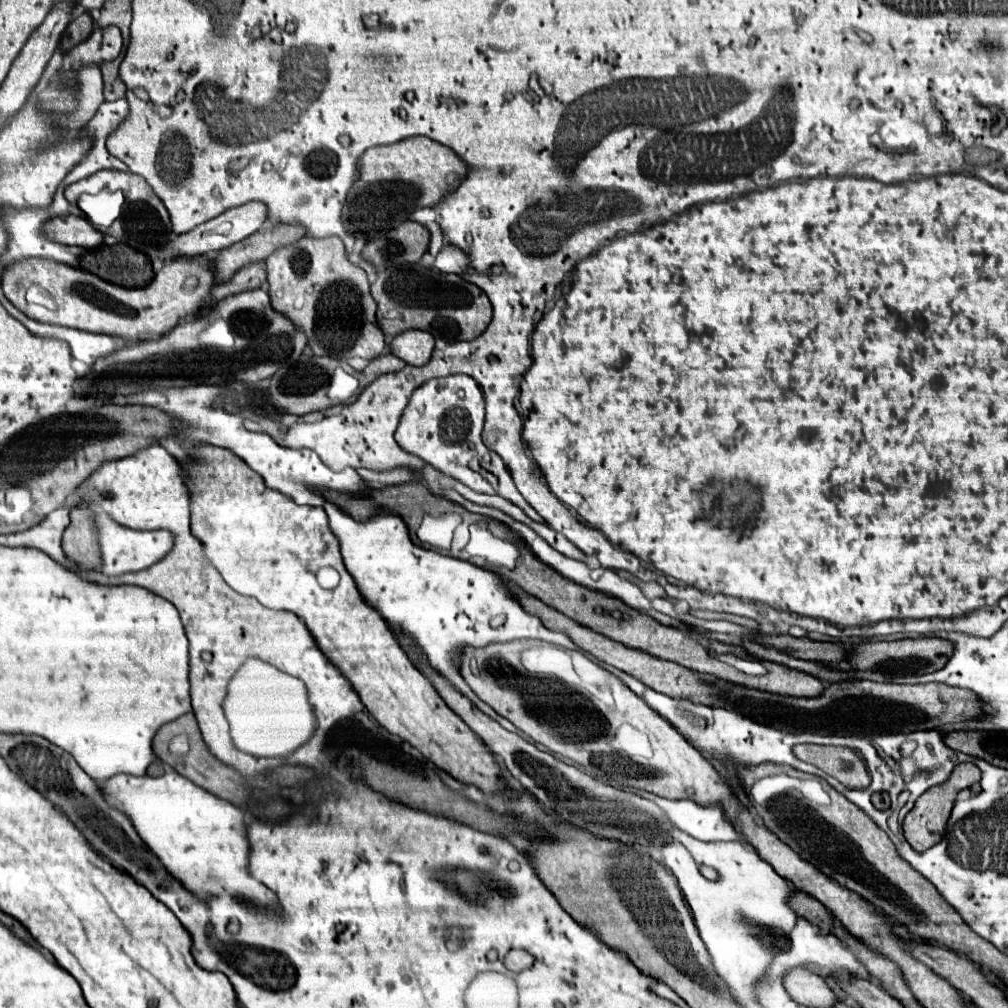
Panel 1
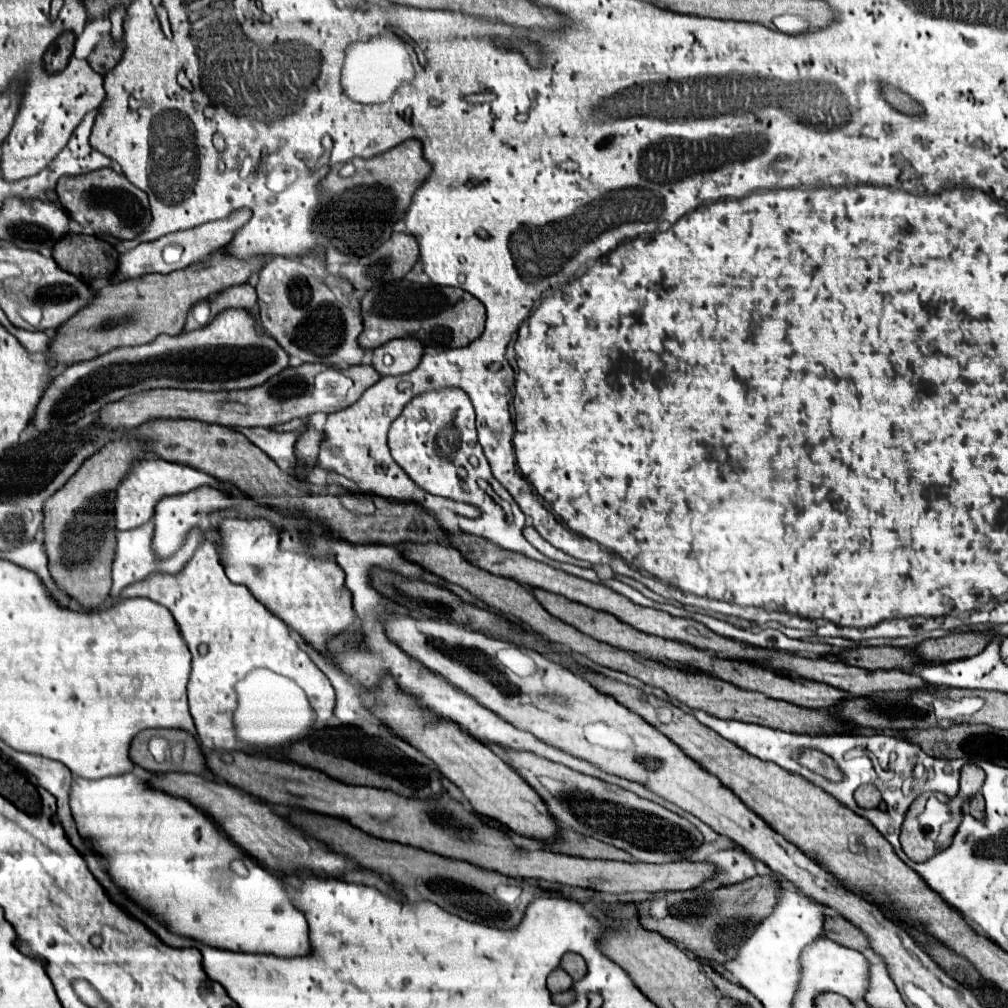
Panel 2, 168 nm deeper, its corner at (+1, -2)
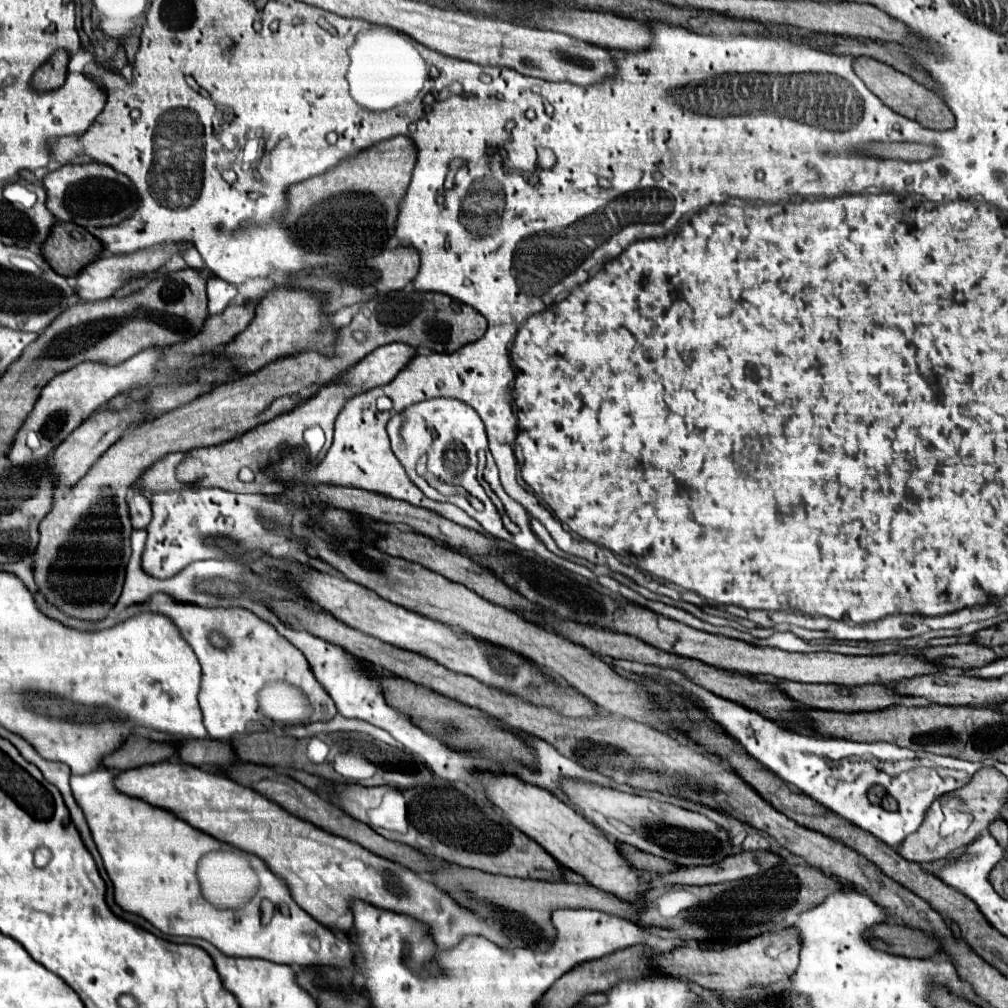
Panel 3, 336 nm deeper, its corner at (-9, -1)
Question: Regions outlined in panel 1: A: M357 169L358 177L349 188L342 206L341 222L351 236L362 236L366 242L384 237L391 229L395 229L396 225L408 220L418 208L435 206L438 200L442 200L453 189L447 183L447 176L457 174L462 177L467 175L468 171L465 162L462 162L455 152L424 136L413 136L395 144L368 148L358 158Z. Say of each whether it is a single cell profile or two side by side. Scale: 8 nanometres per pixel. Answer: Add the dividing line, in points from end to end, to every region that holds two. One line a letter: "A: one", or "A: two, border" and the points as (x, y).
A: one

